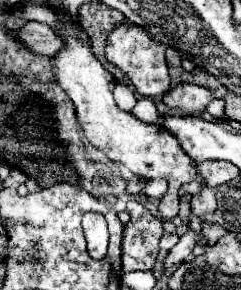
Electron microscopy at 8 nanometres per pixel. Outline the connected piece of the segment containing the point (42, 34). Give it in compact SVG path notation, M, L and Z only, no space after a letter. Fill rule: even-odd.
M29 21L21 29L19 37L25 47L29 47L35 53L43 53L43 55L53 55L53 53L57 55L65 47L65 41L55 33L55 29L39 21Z

